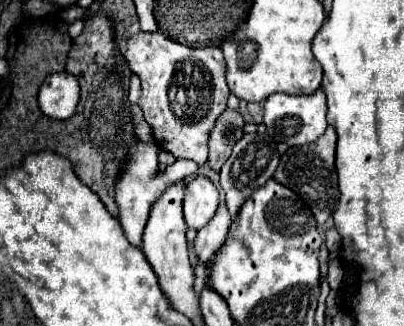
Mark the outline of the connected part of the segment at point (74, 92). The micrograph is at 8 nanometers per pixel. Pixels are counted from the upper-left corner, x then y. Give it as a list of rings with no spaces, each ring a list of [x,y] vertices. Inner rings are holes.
[[[71,73],[47,75],[39,89],[39,107],[51,119],[69,119],[79,103],[79,81]]]

